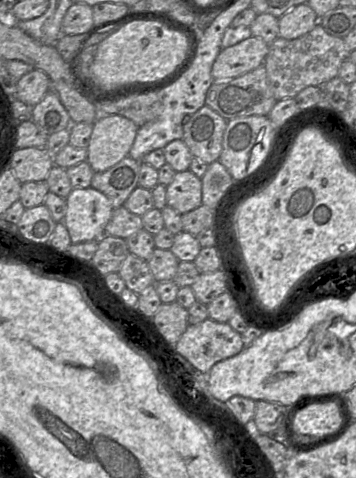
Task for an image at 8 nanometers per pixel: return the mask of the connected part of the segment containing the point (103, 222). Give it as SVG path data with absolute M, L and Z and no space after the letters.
M73 188L66 200L64 223L73 244L98 240L104 235L113 206L102 192L88 188Z

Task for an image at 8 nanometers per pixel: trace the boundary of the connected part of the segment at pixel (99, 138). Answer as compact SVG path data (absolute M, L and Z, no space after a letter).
M100 114L93 123L86 161L94 172L103 172L129 156L139 127L117 114Z

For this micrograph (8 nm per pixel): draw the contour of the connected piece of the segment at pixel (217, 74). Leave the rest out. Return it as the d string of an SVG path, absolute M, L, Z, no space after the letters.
M250 36L227 48L222 48L212 67L214 80L232 80L262 65L269 45L261 38Z

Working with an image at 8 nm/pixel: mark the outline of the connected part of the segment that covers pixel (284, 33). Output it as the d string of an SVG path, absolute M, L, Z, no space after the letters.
M302 3L279 17L279 37L292 40L311 31L318 24L318 15L308 3Z

